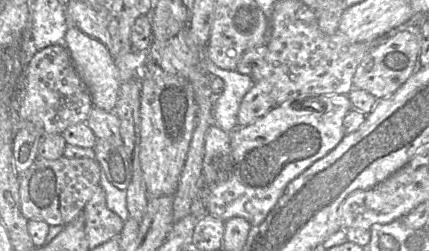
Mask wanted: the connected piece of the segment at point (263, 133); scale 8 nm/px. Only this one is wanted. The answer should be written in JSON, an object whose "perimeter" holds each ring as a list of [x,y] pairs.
{"perimeter":[[[308,95],[308,96],[298,96],[297,98],[301,99],[292,99],[288,102],[285,102],[281,105],[274,106],[267,114],[263,117],[256,120],[254,123],[245,126],[238,127],[230,133],[230,144],[232,157],[234,161],[234,166],[229,177],[216,184],[215,186],[210,186],[208,189],[208,201],[207,201],[207,213],[219,218],[223,222],[234,218],[241,217],[244,218],[251,226],[260,225],[269,212],[276,205],[277,201],[283,194],[287,185],[309,168],[314,162],[326,156],[330,151],[332,151],[343,139],[345,133],[343,131],[343,119],[347,113],[353,109],[352,104],[347,95]]]}

